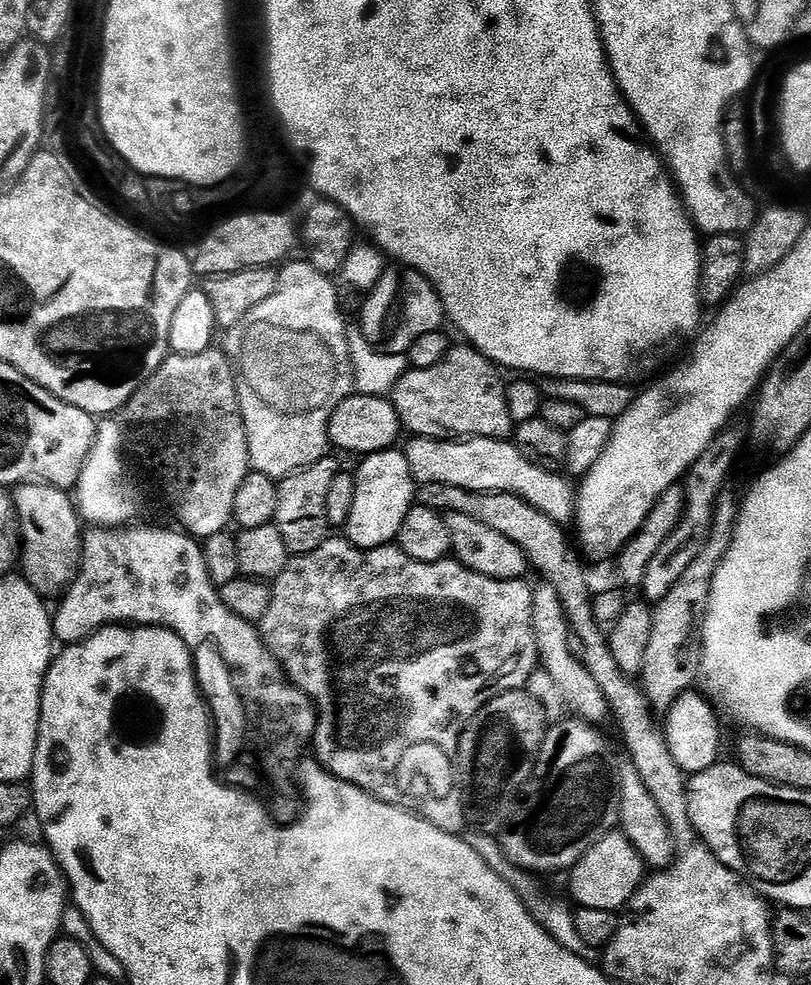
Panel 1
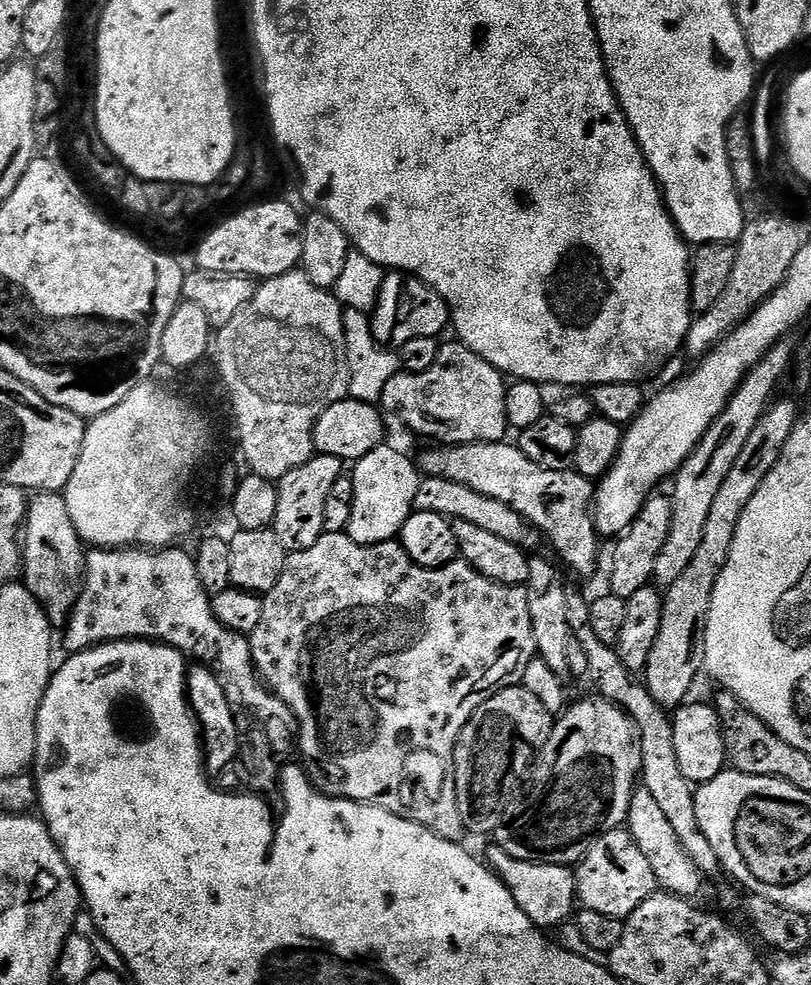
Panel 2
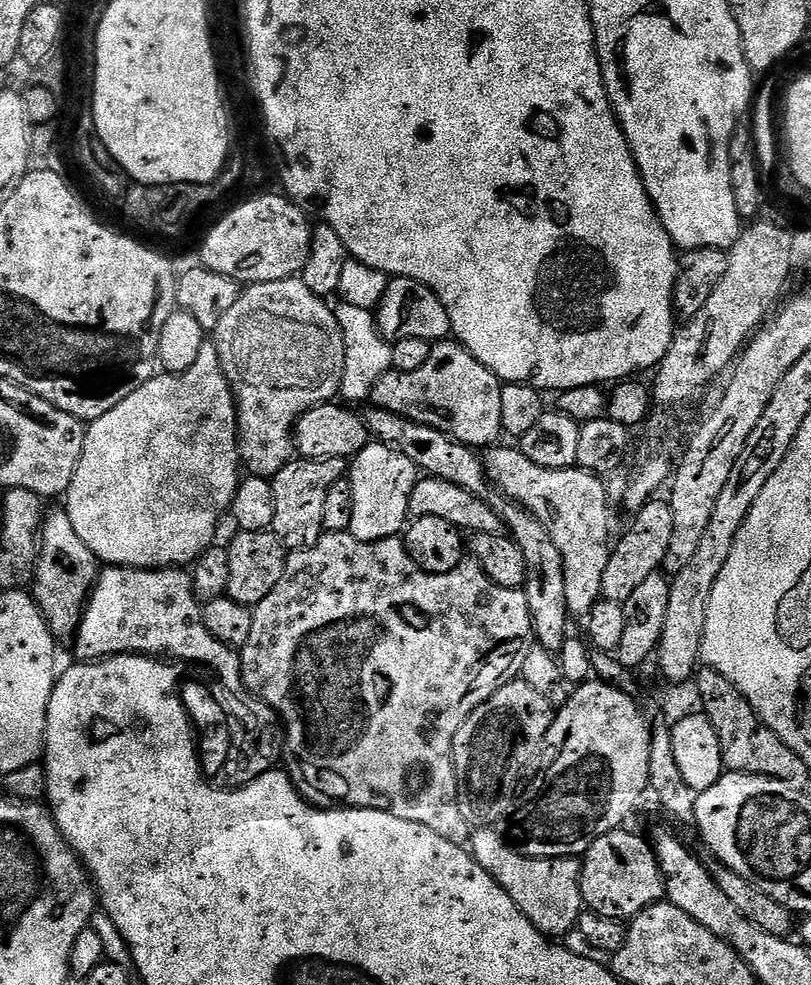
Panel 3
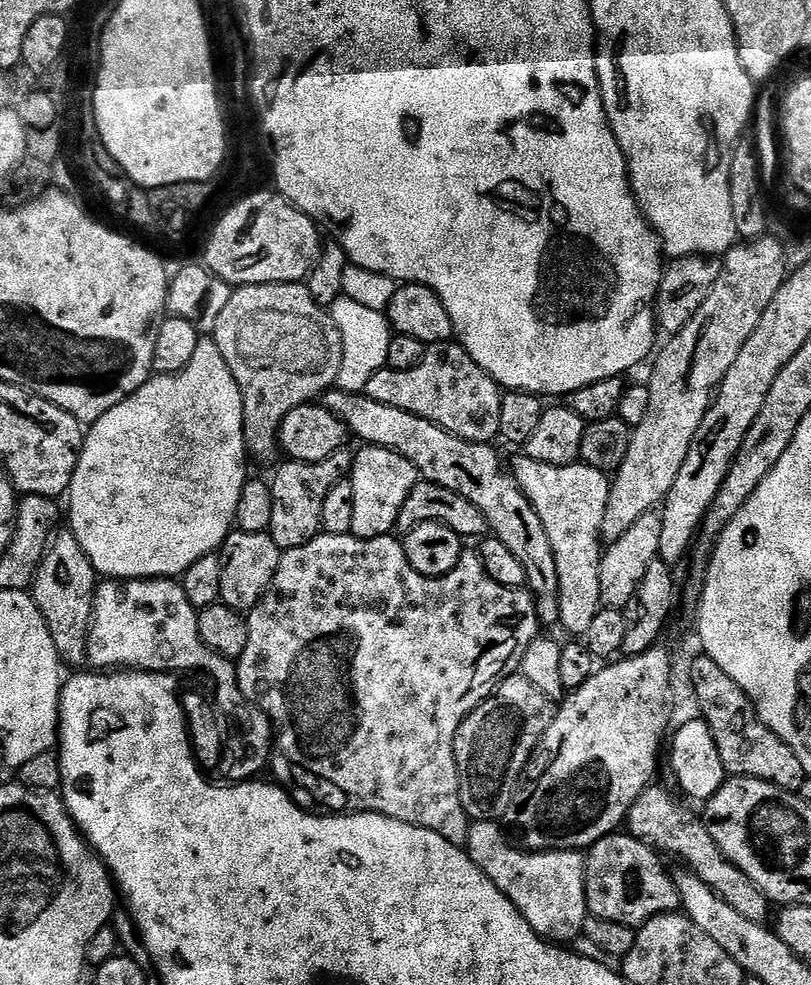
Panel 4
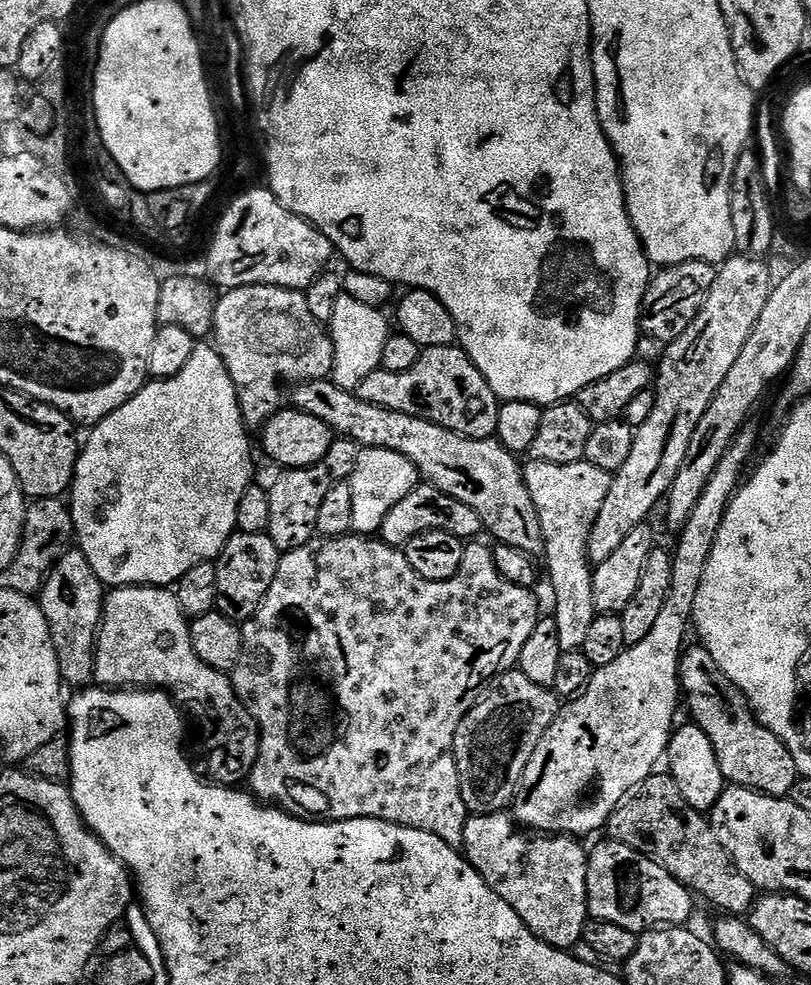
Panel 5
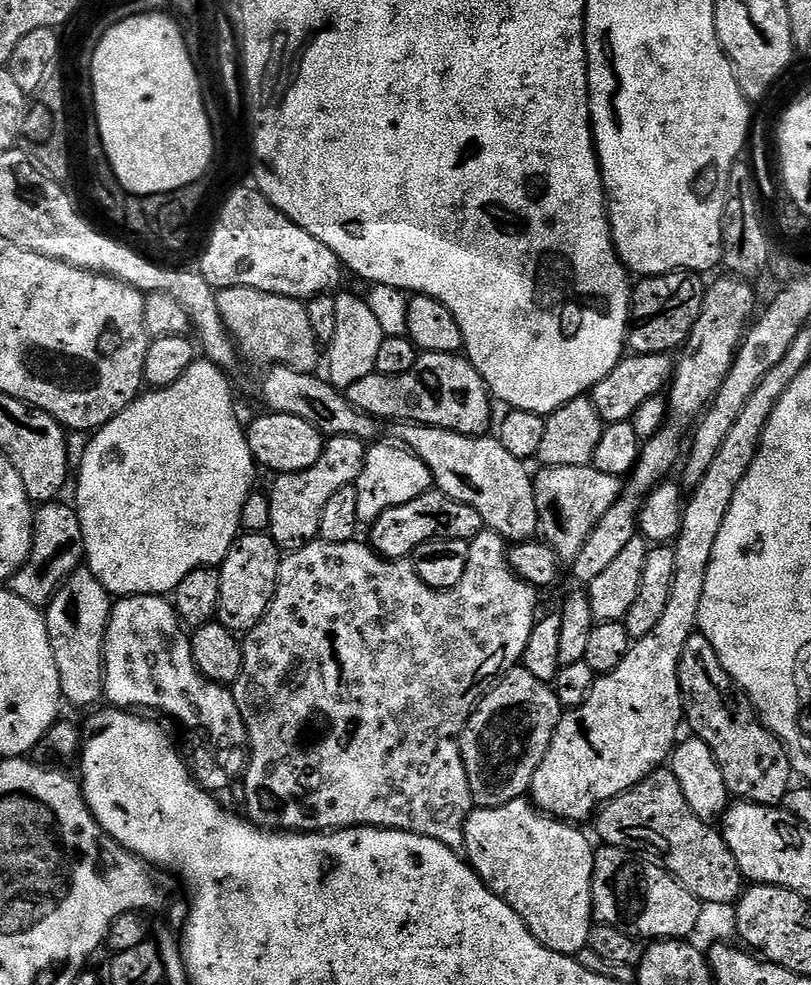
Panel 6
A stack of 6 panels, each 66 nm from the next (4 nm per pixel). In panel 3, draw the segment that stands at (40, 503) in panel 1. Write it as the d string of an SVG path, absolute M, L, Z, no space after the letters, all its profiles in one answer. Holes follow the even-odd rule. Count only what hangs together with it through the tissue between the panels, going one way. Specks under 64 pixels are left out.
M49 511L40 526L40 543L36 553L34 573L34 599L57 642L71 641L80 628L80 619L88 606L88 598L96 583L98 561L94 553L78 538L74 522L70 522L67 511Z

